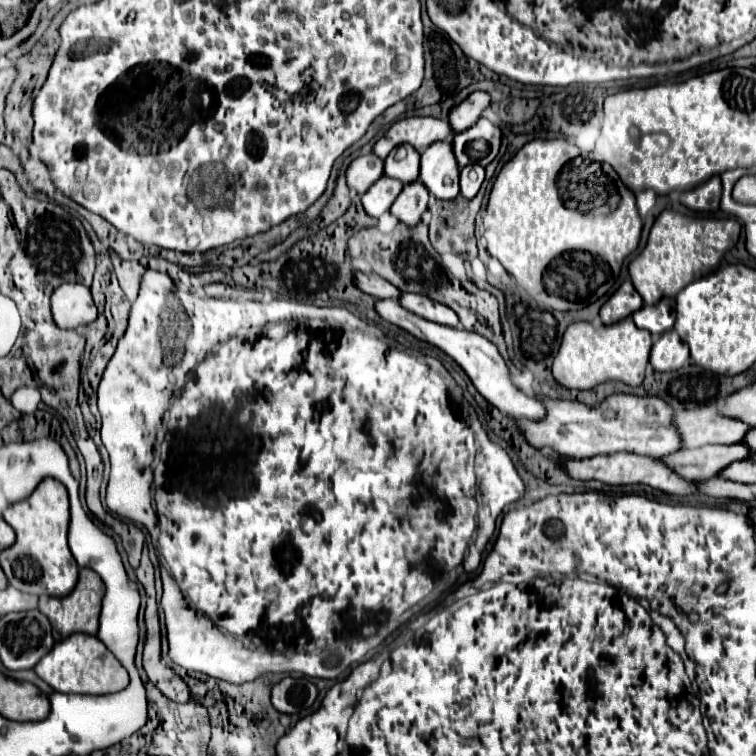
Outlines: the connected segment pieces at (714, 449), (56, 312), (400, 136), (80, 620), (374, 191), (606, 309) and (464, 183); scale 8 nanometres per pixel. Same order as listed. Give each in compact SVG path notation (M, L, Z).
M744 444L700 446L694 450L674 452L674 456L666 456L662 462L670 464L670 470L678 472L678 476L686 476L686 480L706 480L718 476L718 472L732 462L746 460L748 456L750 450Z
M84 284L58 286L50 298L50 308L56 326L64 330L86 326L98 316L90 288L86 288Z
M420 116L420 118L402 118L394 122L384 136L374 144L374 152L380 158L386 158L390 150L394 150L398 144L412 144L418 152L424 152L432 142L436 140L450 140L452 130L446 120L432 118L432 116Z
M82 568L80 570L80 578L76 588L64 596L64 598L54 598L54 596L40 596L40 604L38 610L48 616L50 624L52 624L52 634L54 640L66 640L66 636L76 634L76 632L84 632L84 634L96 634L98 632L98 616L100 616L100 606L102 606L102 596L104 596L104 582L102 578L90 570L90 568Z
M382 176L380 180L376 180L362 196L362 204L364 204L364 210L378 218L382 216L386 210L390 210L392 202L396 200L396 196L400 194L402 190L402 182L400 180L394 180L390 176Z
M626 280L600 308L600 318L604 324L614 324L632 316L638 308L642 308L642 298L632 286L632 282Z
M470 164L460 172L460 192L464 198L474 198L484 182L484 168L480 164Z

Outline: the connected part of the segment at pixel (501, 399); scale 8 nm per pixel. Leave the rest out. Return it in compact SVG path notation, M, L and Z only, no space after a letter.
M374 300L374 308L378 312L380 318L384 318L390 324L396 324L398 328L410 332L412 336L416 336L418 340L424 340L428 344L438 346L442 352L446 352L450 358L456 360L456 364L468 374L468 378L472 380L474 388L492 404L496 406L500 412L508 414L510 418L530 418L530 420L542 420L546 410L544 406L532 398L526 396L524 392L520 392L512 382L510 382L510 374L508 368L500 356L500 352L494 348L494 344L490 344L484 336L478 336L474 332L468 330L458 330L458 328L450 328L450 326L442 326L436 322L430 322L426 318L414 316L412 312L406 312L406 308L402 308L396 300Z

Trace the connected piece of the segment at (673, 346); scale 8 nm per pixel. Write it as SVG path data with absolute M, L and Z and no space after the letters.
M674 330L664 332L650 352L650 364L656 372L680 370L688 362L688 358L690 352L686 348L686 342L682 342L682 338Z

